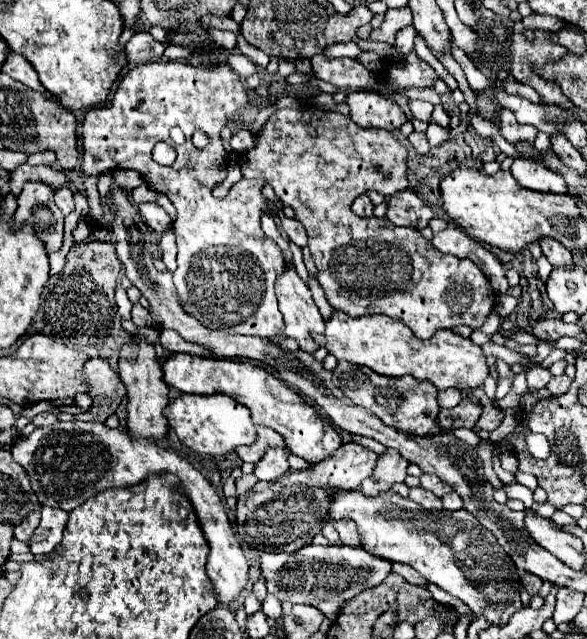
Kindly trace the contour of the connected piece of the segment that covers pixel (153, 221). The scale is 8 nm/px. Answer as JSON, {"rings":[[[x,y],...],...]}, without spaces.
{"rings":[[[144,202],[138,204],[138,210],[142,214],[142,218],[146,220],[146,224],[156,230],[156,232],[164,232],[170,224],[170,216],[166,214],[166,210],[162,206],[158,206],[156,202]]]}

